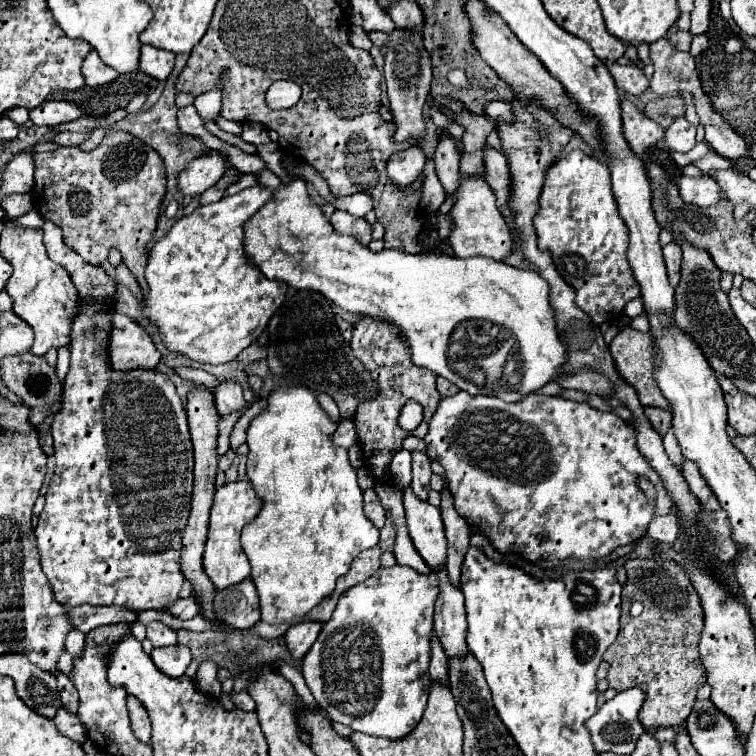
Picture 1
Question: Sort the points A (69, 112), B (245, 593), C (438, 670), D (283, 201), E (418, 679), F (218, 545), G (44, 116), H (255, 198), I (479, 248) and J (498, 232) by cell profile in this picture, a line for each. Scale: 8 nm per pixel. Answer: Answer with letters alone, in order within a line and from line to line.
A G
B
C
D
E
F
H
I J

